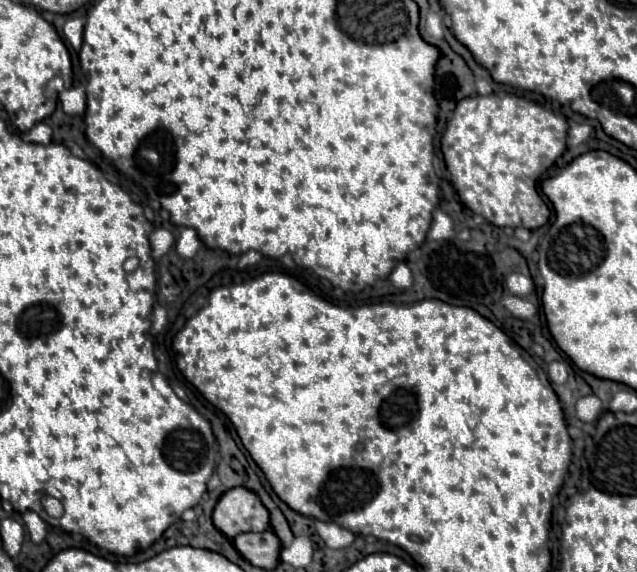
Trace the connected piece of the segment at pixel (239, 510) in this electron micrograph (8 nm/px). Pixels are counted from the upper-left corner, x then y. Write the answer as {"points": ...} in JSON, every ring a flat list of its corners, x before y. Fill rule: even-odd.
{"points":[[235,487,221,495,213,509,213,525,229,539,239,533,265,531,269,527,269,513,261,499,245,489]]}

